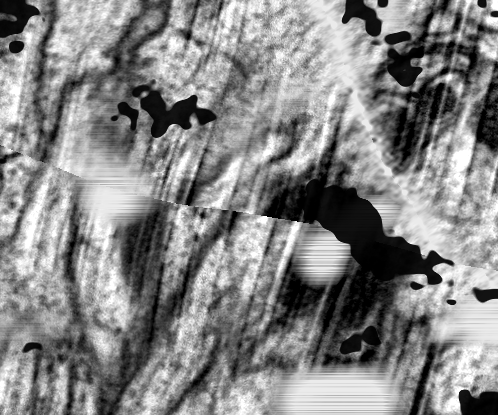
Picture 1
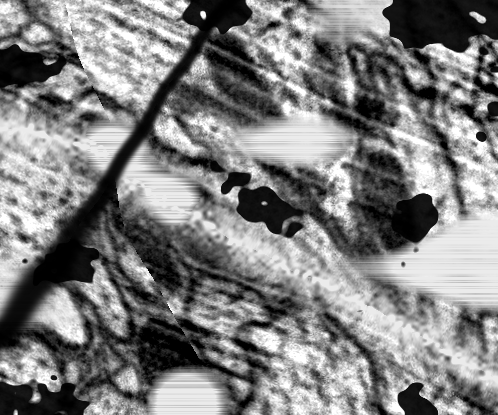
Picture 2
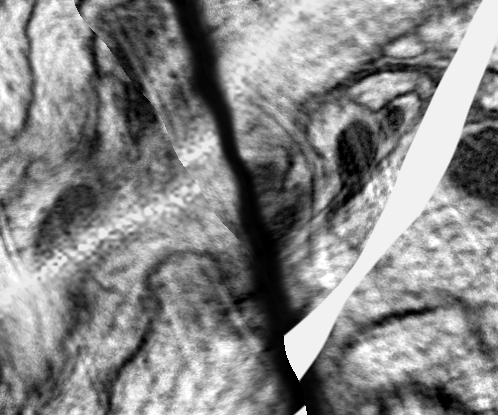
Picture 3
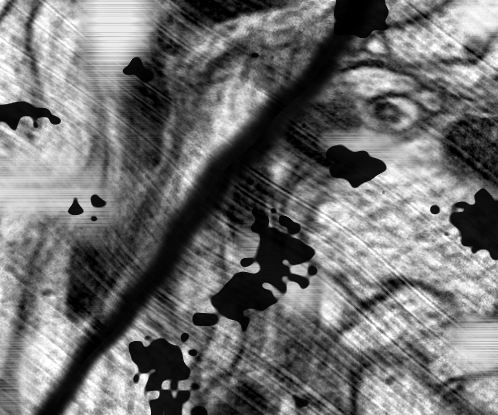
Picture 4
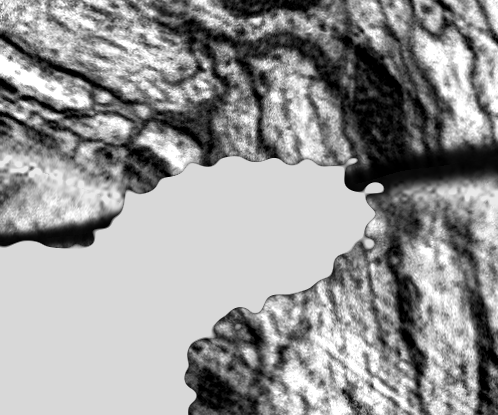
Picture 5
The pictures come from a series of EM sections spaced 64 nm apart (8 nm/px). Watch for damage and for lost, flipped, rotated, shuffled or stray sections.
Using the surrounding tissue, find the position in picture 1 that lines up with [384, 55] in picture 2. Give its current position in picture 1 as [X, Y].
[78, 91]

